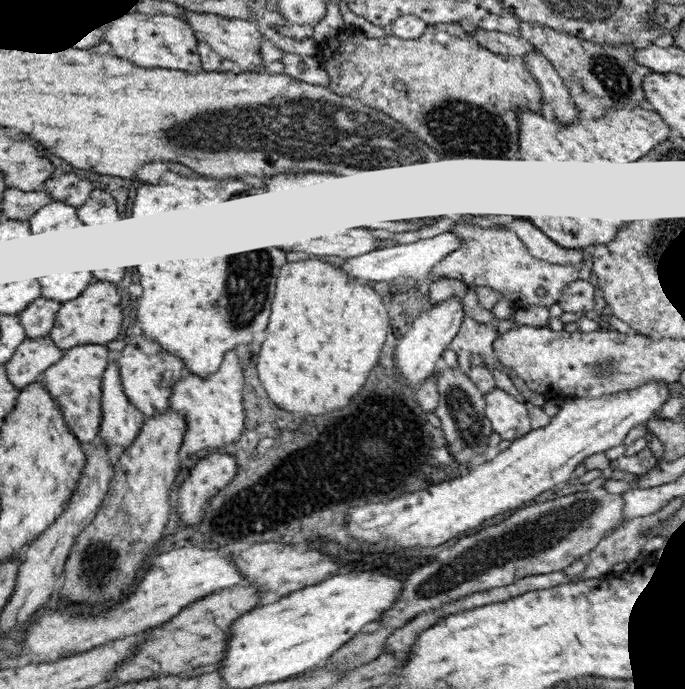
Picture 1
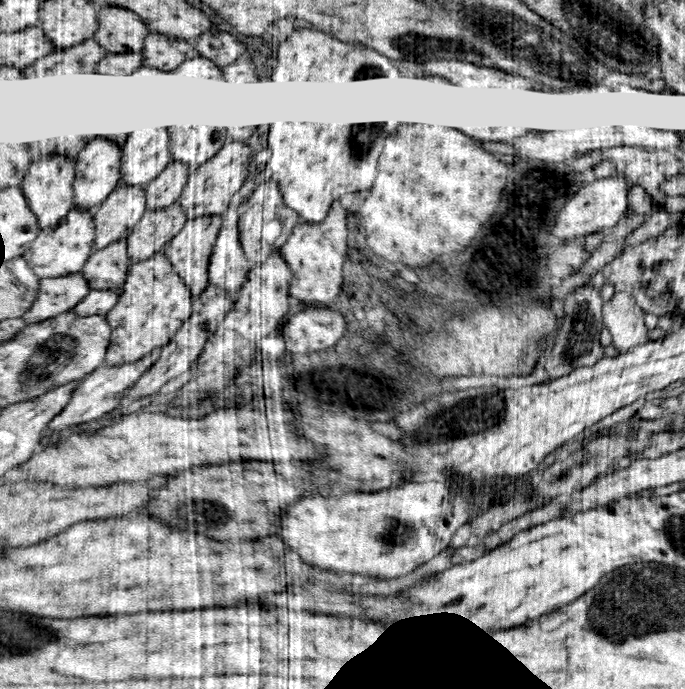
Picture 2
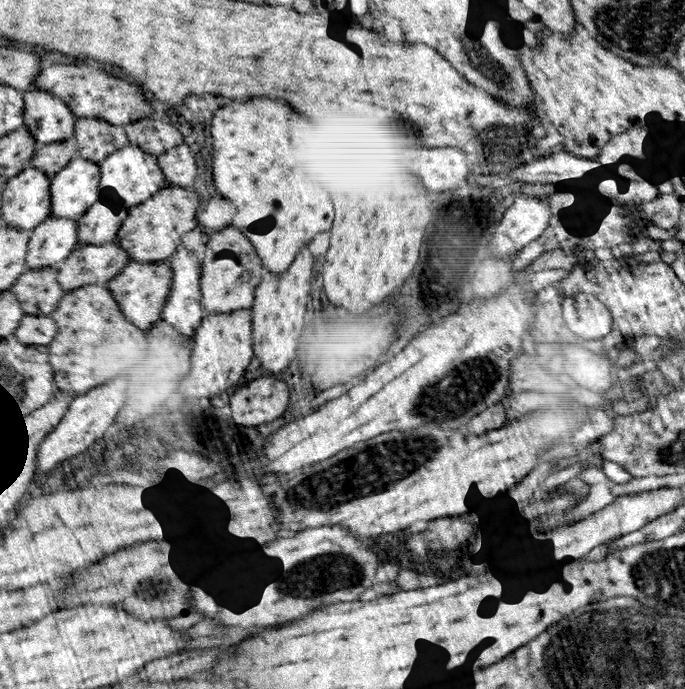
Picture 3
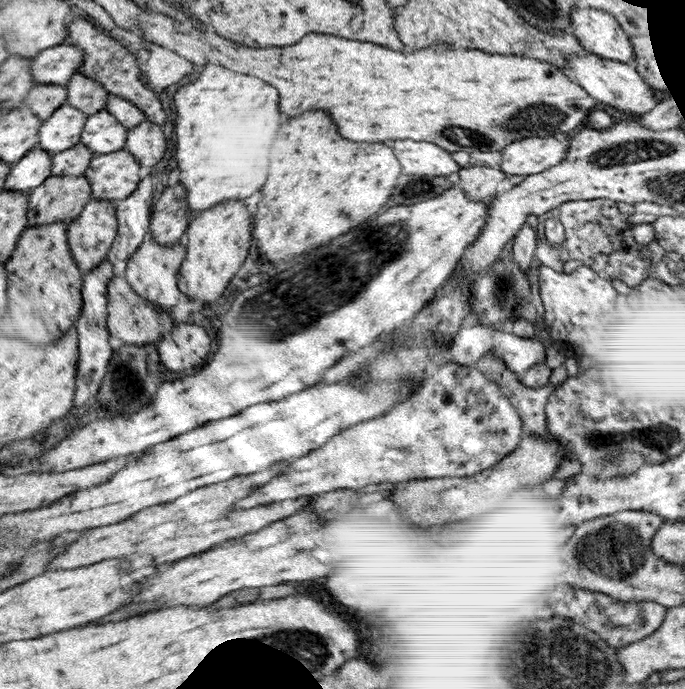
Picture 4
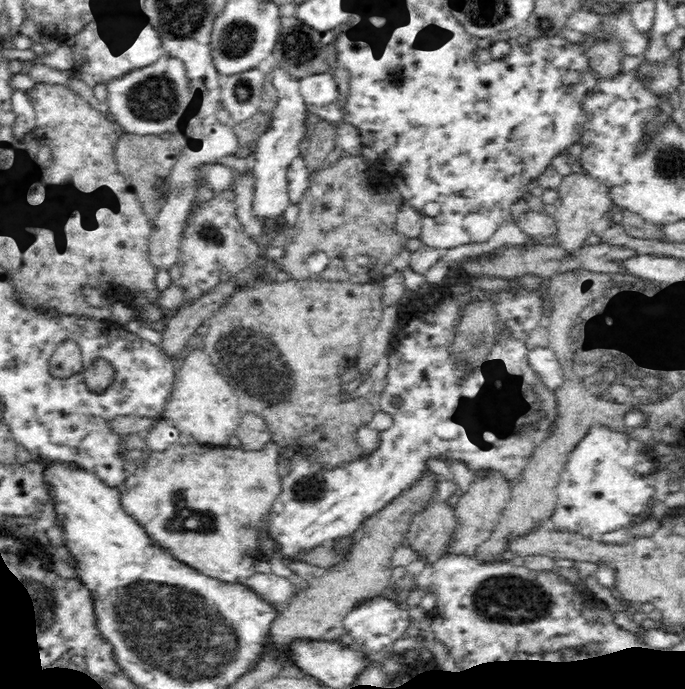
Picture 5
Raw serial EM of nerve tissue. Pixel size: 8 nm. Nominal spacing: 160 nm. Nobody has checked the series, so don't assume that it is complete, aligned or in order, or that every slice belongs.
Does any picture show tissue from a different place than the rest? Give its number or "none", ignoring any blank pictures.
5

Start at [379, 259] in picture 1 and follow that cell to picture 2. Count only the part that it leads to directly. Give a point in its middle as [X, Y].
[557, 146]

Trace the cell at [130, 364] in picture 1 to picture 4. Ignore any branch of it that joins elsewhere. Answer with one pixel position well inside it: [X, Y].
[172, 215]

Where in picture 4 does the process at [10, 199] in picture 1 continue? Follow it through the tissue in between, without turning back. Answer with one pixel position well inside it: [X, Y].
[87, 95]

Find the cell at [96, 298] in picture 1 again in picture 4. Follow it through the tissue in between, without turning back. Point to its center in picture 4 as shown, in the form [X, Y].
[117, 176]

